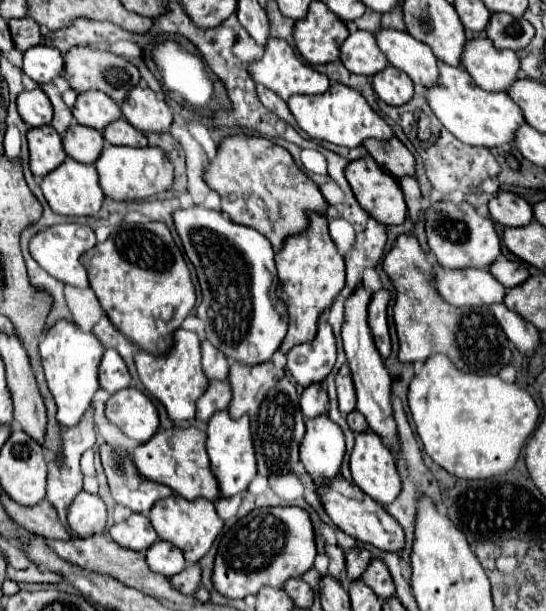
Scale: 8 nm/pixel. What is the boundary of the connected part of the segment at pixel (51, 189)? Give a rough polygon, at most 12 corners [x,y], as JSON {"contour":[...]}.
{"contour":[[66,158],[40,188],[64,216],[92,216],[104,192],[94,164]]}

